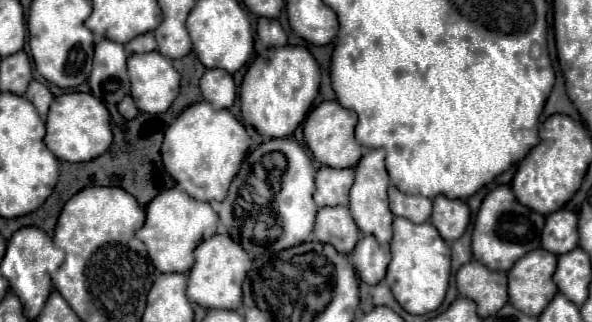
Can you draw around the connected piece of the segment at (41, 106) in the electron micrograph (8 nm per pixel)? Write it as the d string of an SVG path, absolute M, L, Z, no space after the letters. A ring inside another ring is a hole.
M31 81L29 83L29 89L27 89L27 95L25 95L39 111L39 115L45 119L47 113L49 113L49 105L53 101L53 93L39 81Z

